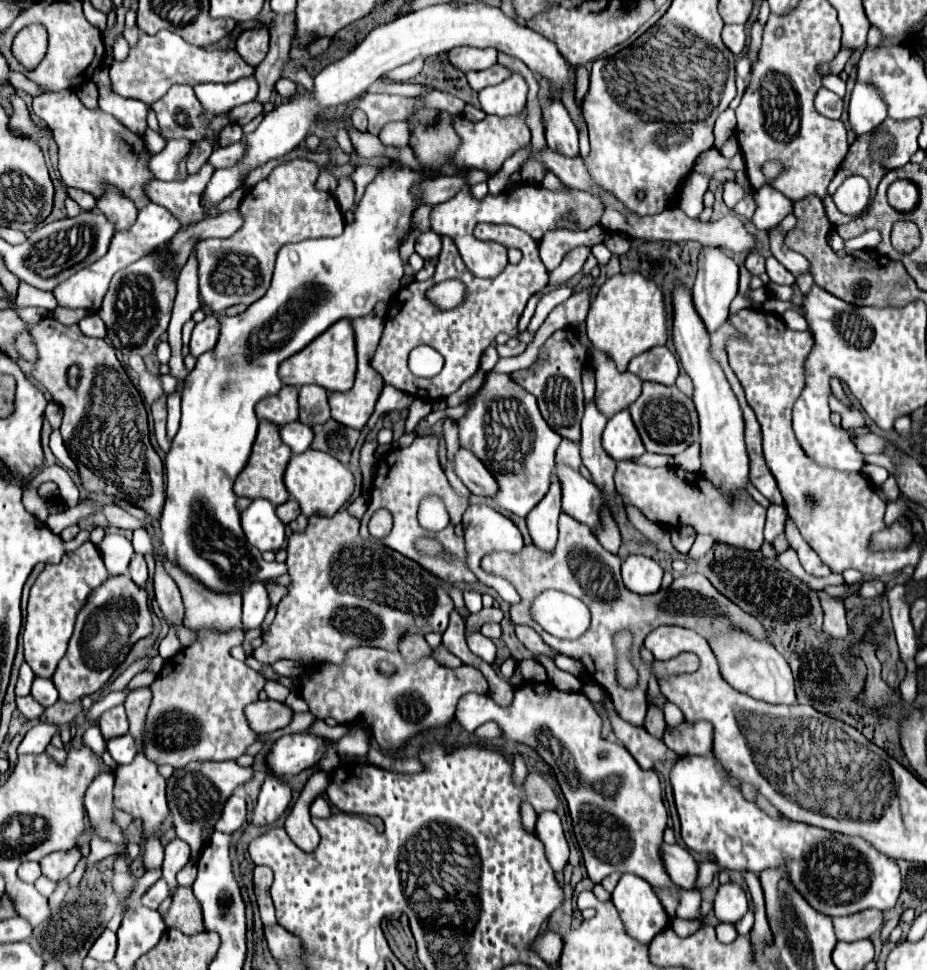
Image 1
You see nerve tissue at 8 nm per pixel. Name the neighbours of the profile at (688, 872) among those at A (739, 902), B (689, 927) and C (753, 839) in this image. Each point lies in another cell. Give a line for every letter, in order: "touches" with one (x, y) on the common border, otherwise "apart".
A: apart
B: apart
C: touches (691, 851)

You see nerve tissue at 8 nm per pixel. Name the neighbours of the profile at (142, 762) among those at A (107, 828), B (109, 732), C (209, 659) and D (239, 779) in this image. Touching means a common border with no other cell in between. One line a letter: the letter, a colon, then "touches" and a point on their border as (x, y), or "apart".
A: touches (112, 793)
B: apart
C: touches (148, 757)
D: touches (166, 799)

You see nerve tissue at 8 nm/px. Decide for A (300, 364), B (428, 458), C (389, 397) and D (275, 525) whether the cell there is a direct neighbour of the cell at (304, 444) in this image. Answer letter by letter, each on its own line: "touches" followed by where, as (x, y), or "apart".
A: apart
B: apart
C: apart
D: apart

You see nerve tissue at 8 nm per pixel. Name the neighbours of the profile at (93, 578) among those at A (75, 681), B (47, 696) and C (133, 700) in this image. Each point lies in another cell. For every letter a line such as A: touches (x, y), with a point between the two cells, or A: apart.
A: touches (75, 623)
B: touches (44, 676)
C: apart

